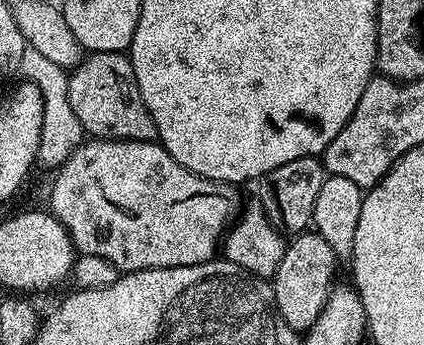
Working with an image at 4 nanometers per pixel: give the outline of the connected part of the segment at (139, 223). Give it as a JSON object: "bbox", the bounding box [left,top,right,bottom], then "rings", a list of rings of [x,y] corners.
{"bbox":[49,139,244,273],"rings":[[[86,139],[75,150],[60,168],[54,177],[54,186],[50,189],[49,212],[68,231],[75,250],[79,254],[100,255],[100,259],[108,259],[122,273],[135,273],[141,269],[159,269],[160,267],[188,267],[199,265],[205,261],[215,260],[219,256],[220,246],[230,228],[234,224],[244,205],[244,197],[238,194],[239,186],[229,181],[217,181],[196,175],[188,171],[157,140],[152,141],[104,141],[101,139]]]}

